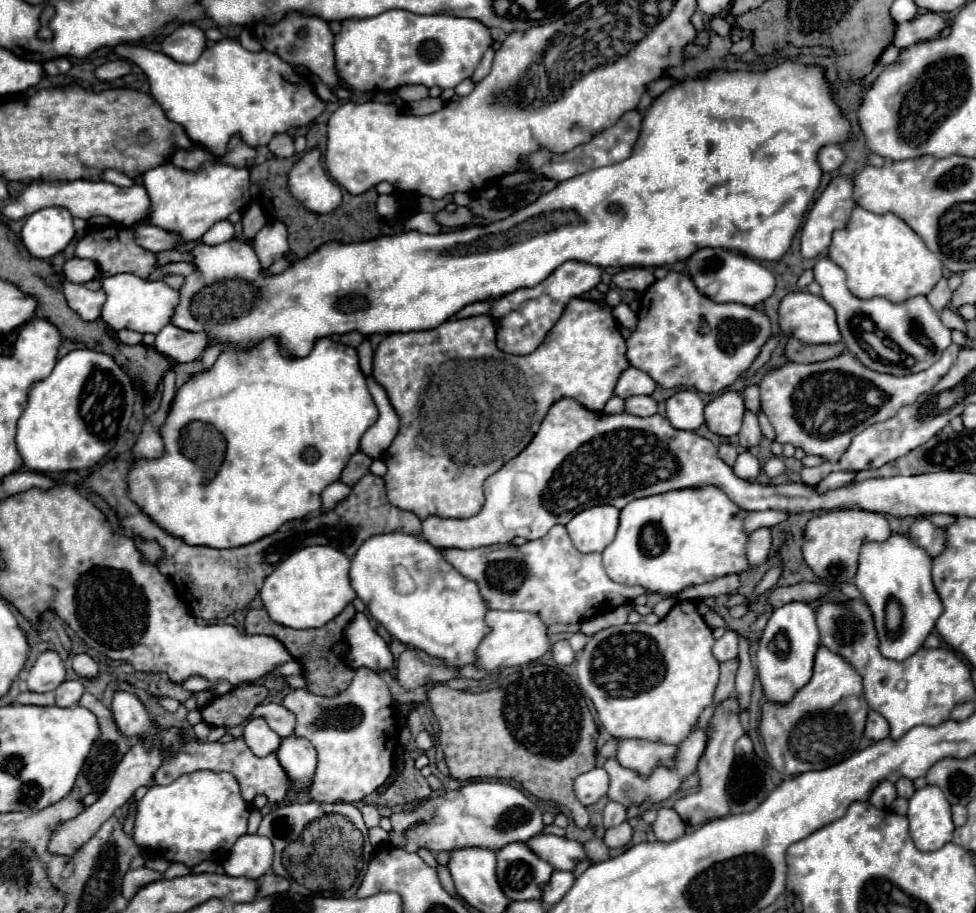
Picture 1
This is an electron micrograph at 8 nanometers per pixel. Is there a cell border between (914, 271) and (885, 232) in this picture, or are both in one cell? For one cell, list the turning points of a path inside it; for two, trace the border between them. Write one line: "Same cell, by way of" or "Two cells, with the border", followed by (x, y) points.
Same cell, by way of (893, 267), (892, 255)

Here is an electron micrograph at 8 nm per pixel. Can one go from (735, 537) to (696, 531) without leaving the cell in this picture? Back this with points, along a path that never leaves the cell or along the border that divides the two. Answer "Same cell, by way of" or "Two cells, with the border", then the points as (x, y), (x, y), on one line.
Same cell, by way of (715, 536)

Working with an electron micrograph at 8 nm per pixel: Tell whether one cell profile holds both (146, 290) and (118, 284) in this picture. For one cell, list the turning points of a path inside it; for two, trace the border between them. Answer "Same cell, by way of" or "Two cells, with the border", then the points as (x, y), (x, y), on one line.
Same cell, by way of (132, 294)

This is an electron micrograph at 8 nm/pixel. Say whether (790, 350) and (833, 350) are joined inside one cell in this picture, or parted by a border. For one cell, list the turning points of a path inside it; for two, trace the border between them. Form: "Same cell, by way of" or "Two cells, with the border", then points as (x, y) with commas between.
Same cell, by way of (792, 355)

